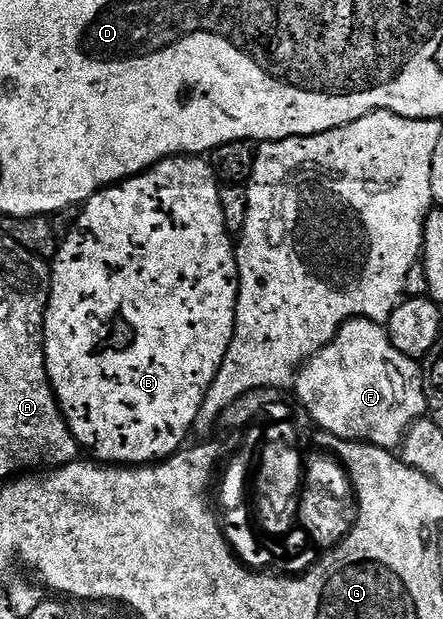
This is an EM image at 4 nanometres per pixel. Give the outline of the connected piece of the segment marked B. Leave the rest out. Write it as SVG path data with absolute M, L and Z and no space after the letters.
M179 155L177 157L167 157L159 165L153 165L144 173L138 173L134 177L127 177L125 181L118 182L117 185L109 185L106 189L99 189L98 192L84 202L81 206L78 222L71 227L70 234L61 238L58 254L55 255L52 268L50 270L50 298L46 308L46 322L44 323L43 341L46 343L46 370L50 376L50 385L54 388L54 396L58 399L58 405L62 408L62 414L66 416L68 427L72 435L78 441L83 450L86 449L95 462L108 465L121 465L123 467L141 467L151 463L166 460L167 457L174 456L187 444L186 436L191 436L194 420L200 411L200 407L206 398L206 392L211 383L216 379L220 371L220 363L224 363L224 355L232 343L234 334L234 316L236 315L236 303L238 302L238 259L236 256L236 245L232 240L232 235L226 229L224 223L224 211L220 211L220 181L216 176L214 168L210 166L209 160L198 155Z

